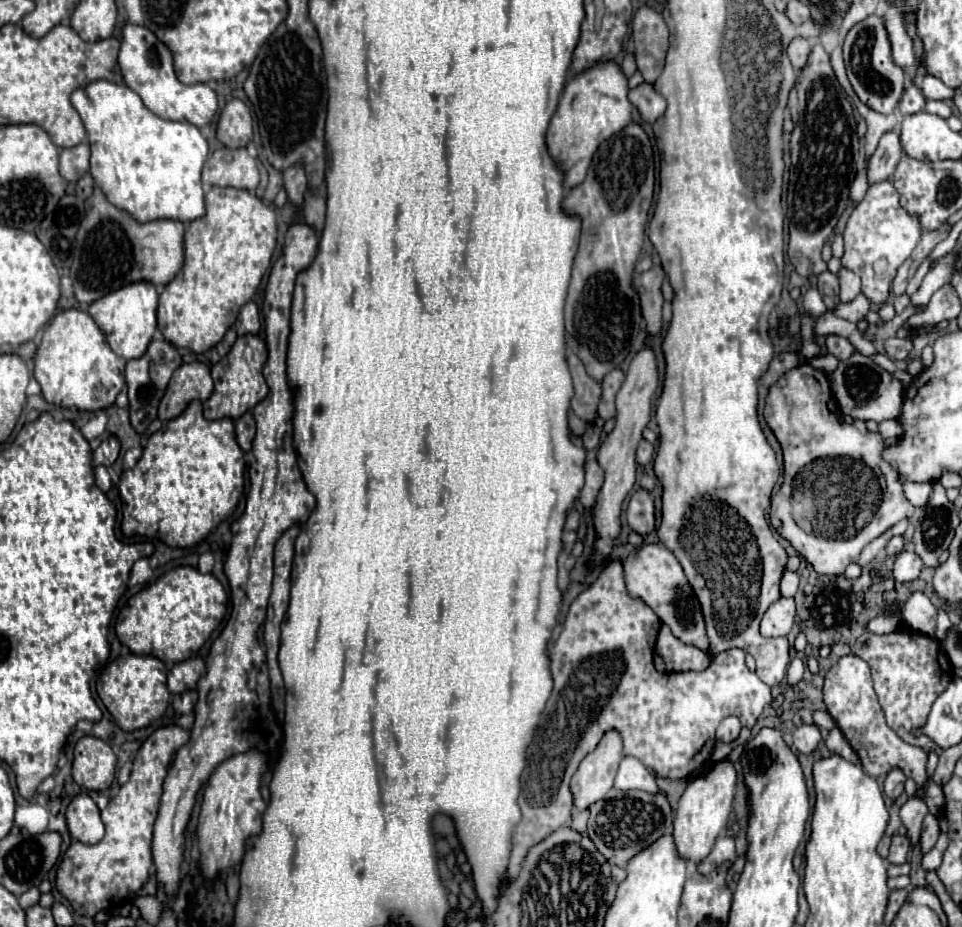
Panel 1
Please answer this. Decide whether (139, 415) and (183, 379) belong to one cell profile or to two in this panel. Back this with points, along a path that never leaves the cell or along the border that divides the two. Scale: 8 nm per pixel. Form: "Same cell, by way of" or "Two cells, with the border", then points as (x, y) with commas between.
Two cells, with the border (157, 417), (160, 401), (167, 391), (171, 376), (183, 363)

